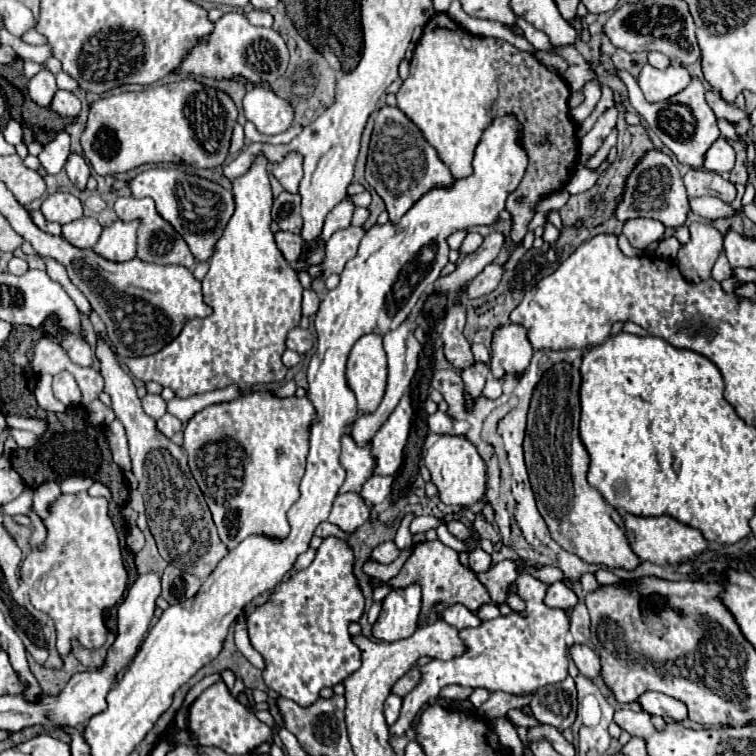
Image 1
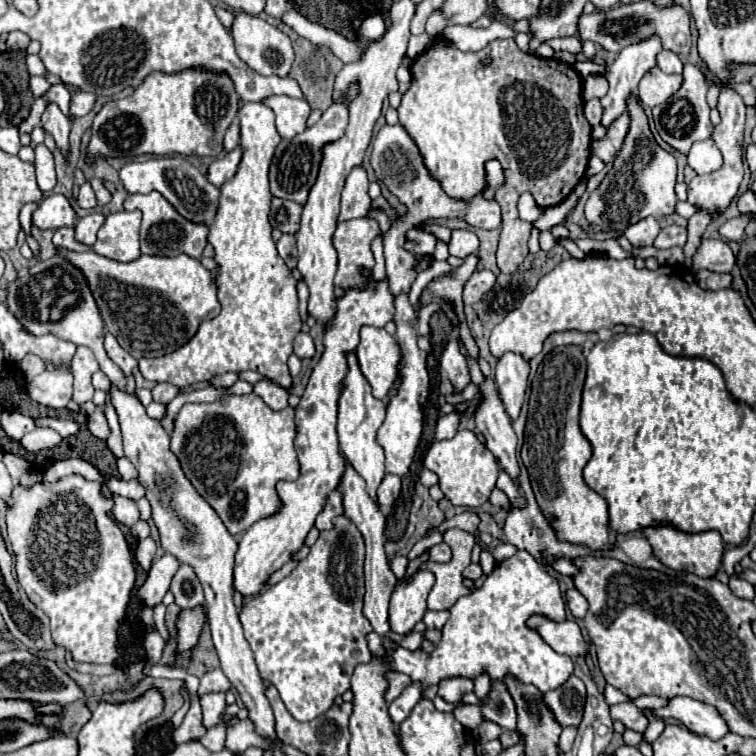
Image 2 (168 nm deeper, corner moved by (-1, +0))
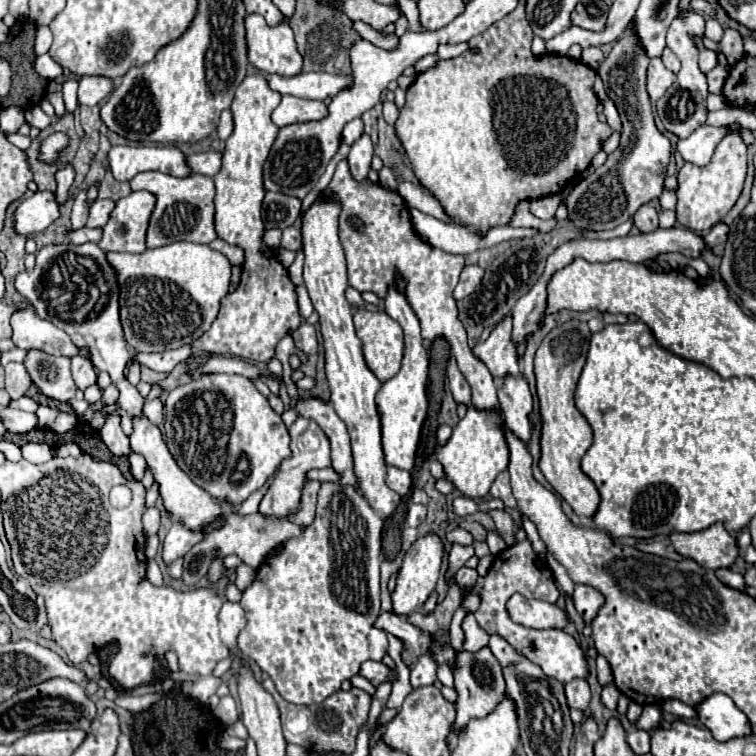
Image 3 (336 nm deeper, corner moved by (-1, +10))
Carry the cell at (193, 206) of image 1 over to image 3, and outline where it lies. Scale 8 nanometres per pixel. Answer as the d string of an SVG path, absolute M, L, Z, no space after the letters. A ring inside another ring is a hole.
M137 142L132 146L112 146L108 160L114 178L120 182L128 182L140 172L162 172L176 178L192 174L184 152L175 145Z

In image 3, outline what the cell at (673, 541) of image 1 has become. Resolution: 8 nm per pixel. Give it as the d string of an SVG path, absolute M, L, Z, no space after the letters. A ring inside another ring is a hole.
M722 522L700 532L672 532L668 538L680 556L698 562L702 568L728 568L738 556L736 538L726 532Z

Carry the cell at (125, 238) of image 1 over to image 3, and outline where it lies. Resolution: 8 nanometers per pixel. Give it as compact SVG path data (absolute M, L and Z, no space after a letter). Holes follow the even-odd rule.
M130 192L128 196L120 198L108 218L108 222L102 228L102 240L98 242L98 246L104 252L134 252L140 254L142 250L146 250L144 244L144 236L146 236L146 226L148 226L148 218L150 218L150 210L154 208L154 196L150 192Z

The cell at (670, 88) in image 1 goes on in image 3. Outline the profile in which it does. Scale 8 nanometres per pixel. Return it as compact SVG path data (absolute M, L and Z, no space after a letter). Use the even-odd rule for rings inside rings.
M652 58L650 66L648 66L648 94L650 100L656 102L660 96L664 96L664 92L674 84L676 74L670 72L660 58Z

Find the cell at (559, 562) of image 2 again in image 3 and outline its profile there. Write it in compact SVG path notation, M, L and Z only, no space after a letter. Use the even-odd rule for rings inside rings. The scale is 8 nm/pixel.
M546 552L546 566L552 570L552 574L554 574L554 578L556 578L558 584L562 584L562 586L570 586L570 584L572 584L570 578L568 578L566 568L564 568L564 566L554 558L554 554L550 554L550 552Z

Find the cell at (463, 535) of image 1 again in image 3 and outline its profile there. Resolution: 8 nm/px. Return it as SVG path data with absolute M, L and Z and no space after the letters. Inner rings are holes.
M452 544L450 552L448 552L448 570L446 570L446 580L452 580L456 570L460 566L466 564L466 560L474 554L472 546L460 546L460 544Z

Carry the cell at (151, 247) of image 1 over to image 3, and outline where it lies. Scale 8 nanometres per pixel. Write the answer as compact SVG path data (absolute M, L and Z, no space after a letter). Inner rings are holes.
M144 172L130 180L132 192L148 190L156 196L156 206L146 230L146 248L166 246L178 240L210 244L216 238L214 232L214 182L208 176L192 174L190 178L174 178L160 172Z

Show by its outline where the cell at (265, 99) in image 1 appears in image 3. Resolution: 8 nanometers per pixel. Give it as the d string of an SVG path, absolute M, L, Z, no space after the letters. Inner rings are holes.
M282 96L282 102L272 112L276 126L288 126L294 122L310 122L326 116L326 104L322 100L304 100L296 96Z

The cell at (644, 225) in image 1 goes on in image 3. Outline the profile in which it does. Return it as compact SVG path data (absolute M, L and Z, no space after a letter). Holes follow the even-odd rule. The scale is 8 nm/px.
M644 204L636 214L634 214L634 226L640 232L654 232L658 228L658 212L650 206Z

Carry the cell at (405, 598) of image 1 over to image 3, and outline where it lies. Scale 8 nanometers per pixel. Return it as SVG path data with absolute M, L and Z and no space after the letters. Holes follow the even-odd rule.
M424 536L418 538L404 554L404 562L402 568L398 572L398 580L396 580L396 588L392 592L392 608L398 616L408 616L414 610L422 608L422 604L428 600L428 596L434 592L438 576L440 576L440 564L442 564L442 552L444 546L440 542L438 536Z

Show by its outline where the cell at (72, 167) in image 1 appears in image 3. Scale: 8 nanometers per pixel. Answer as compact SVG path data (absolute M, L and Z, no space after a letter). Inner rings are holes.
M80 190L76 200L74 200L74 206L72 206L72 228L82 228L86 224L86 218L88 218L88 198L86 198L86 190Z

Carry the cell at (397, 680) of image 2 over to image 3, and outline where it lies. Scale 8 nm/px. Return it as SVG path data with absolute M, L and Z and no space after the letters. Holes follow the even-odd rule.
M366 660L360 668L360 674L368 678L374 686L382 682L396 682L398 678L398 672L394 668L388 668L384 662L374 662L374 660Z

